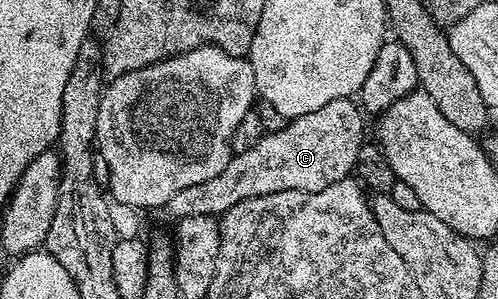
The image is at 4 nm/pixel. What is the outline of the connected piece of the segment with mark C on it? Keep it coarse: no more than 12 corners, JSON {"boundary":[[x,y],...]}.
{"boundary":[[338,99],[173,193],[175,221],[348,178],[365,142]]}

